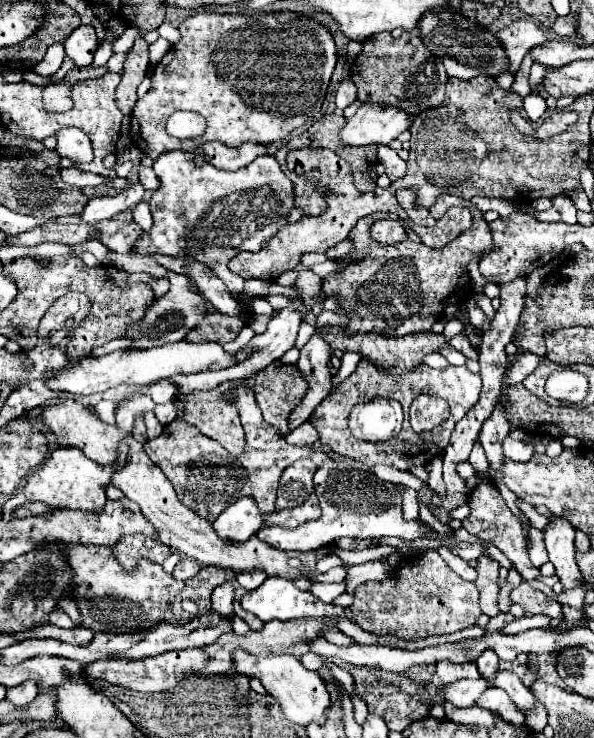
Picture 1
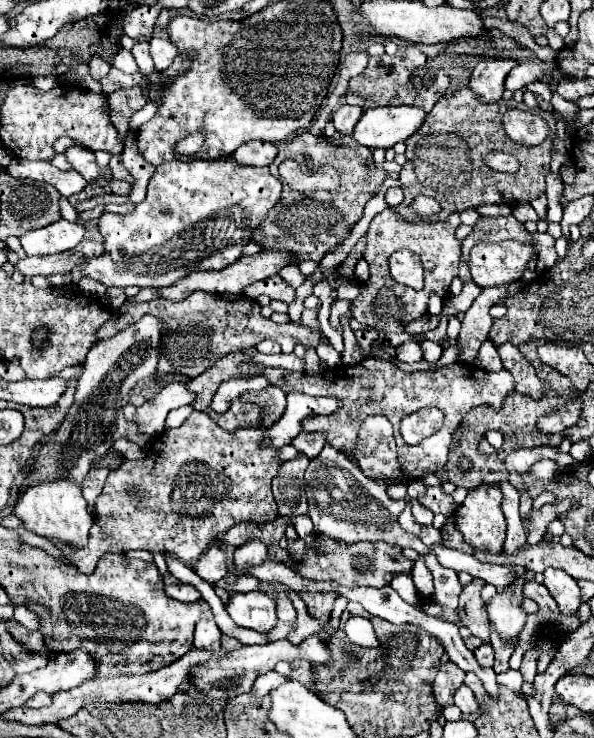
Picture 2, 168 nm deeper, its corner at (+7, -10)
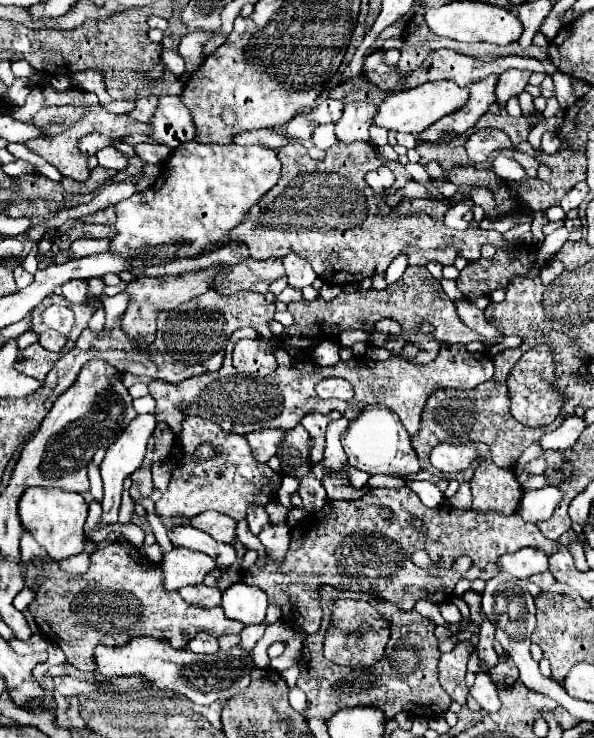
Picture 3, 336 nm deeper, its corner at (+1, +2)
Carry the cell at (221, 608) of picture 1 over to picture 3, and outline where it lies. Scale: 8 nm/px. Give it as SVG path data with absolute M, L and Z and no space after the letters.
M200 632L188 642L188 648L194 654L216 654L218 652L218 640L214 636L208 636L206 632Z

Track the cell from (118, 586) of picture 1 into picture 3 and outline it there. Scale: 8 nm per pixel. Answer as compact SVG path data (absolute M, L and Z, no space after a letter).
M118 544L104 546L96 550L96 556L92 556L92 564L84 576L70 576L62 568L58 568L58 562L44 562L44 568L38 570L32 564L24 566L24 574L28 580L28 588L32 588L42 574L48 574L46 582L38 588L36 600L28 606L30 614L34 616L40 632L56 646L60 646L66 654L68 664L76 666L82 672L92 672L92 652L96 644L124 644L128 636L156 636L156 638L168 638L172 648L184 648L188 640L192 640L198 632L208 632L212 636L222 636L222 634L240 634L244 624L236 620L228 620L222 612L222 608L214 610L202 610L202 608L192 608L186 604L178 592L164 592L162 588L163 572L162 568L154 562L150 562L144 554L140 554L136 548L124 550Z

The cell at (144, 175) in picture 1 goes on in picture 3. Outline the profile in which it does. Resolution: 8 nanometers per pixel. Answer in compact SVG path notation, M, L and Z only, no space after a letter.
M160 96L152 126L152 138L170 148L176 148L182 142L190 142L196 136L196 126L180 96Z

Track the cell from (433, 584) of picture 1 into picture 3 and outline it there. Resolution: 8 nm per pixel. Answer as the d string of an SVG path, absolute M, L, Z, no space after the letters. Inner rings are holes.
M326 585L321 589L320 595L323 612L321 626L324 626L324 629L319 628L322 631L318 630L311 634L311 640L304 642L302 658L298 662L300 676L296 680L296 686L304 690L308 698L308 710L304 714L306 720L318 716L326 722L330 716L334 716L338 710L346 706L378 706L384 710L388 720L392 720L394 714L402 710L410 712L412 716L424 716L424 718L434 718L448 710L450 696L444 692L444 688L438 682L440 652L438 652L438 640L432 634L434 630L432 622L428 622L416 610L402 612L394 604L384 602L384 600L374 600L372 596L362 592L338 591ZM338 599L366 600L378 610L380 616L390 620L392 634L390 634L384 660L380 660L378 664L366 670L352 670L348 666L332 664L322 656L322 643L331 624L334 600ZM317 633L323 633L323 635L320 640L313 640L313 636Z

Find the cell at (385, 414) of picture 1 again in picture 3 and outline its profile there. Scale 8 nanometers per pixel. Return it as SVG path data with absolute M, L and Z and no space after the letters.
M372 404L362 410L358 418L354 418L346 432L342 434L342 448L348 456L350 466L364 470L368 474L394 474L408 476L420 472L420 464L416 452L412 450L408 432L402 428L400 418L386 404Z

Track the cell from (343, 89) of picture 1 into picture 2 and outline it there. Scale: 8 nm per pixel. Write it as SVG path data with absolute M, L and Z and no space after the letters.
M344 104L344 106L340 106L340 108L332 114L332 122L334 122L334 126L336 126L338 132L350 134L350 132L354 130L354 124L360 120L360 116L362 116L362 108Z

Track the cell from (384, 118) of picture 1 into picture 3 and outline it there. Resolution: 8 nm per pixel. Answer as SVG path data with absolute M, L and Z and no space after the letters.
M440 80L440 82L426 82L422 86L402 90L396 94L388 94L386 100L378 106L374 124L382 126L386 130L396 130L396 132L408 132L408 134L420 134L428 126L432 126L436 120L440 120L446 114L452 114L460 110L470 98L468 88L456 86L452 80Z

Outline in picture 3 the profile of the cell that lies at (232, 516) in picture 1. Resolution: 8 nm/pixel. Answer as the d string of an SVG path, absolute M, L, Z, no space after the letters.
M172 548L162 560L164 590L178 592L182 586L200 584L212 568L216 568L216 564L212 564L210 556L186 548Z

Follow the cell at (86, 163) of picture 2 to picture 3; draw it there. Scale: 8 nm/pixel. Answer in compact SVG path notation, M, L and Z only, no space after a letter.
M102 148L102 150L96 152L96 156L98 156L98 164L100 164L102 168L110 168L110 170L116 170L116 172L126 170L128 160L130 160L130 158L128 158L126 154L122 154L118 148Z

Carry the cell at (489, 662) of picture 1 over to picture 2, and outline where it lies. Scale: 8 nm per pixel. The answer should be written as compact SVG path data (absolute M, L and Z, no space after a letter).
M484 644L478 650L474 650L474 656L480 666L494 666L494 650L490 650L490 644Z

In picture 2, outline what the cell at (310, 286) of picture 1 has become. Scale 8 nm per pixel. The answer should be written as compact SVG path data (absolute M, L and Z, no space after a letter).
M270 276L270 280L262 280L262 284L252 284L244 292L248 298L258 298L260 294L270 296L272 300L282 300L286 304L292 304L296 298L296 290L282 278L282 276Z

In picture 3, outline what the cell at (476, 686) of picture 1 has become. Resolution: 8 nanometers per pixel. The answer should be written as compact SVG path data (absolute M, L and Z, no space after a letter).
M484 672L476 674L476 682L474 682L470 694L478 700L478 704L480 704L486 712L496 712L496 710L500 708L498 690L496 690L494 682L490 680L490 676L484 674Z

